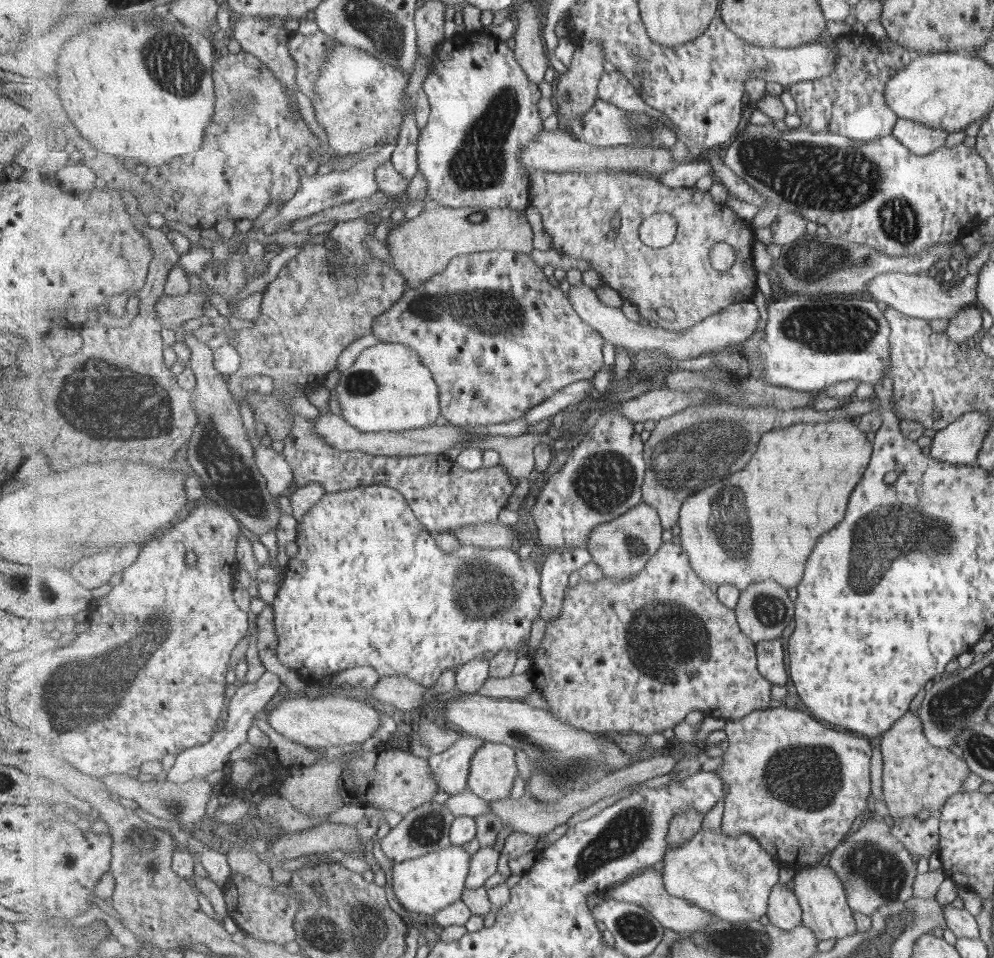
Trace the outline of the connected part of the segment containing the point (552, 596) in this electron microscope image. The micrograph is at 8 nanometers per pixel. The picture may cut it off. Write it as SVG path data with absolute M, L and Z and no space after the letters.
M587 547L554 549L543 565L542 591L545 608L542 619L548 624L560 620L564 613L570 576L592 562L592 552Z

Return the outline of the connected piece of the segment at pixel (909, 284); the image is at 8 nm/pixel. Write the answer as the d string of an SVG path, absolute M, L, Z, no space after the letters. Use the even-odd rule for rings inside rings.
M937 259L933 265L941 272L935 277L920 272L916 274L896 274L896 272L880 273L872 279L868 285L868 292L876 302L884 302L886 306L914 318L922 318L925 321L933 318L948 318L957 316L958 311L976 304L976 288L978 288L978 275L960 273L952 267L951 261ZM944 282L948 285L943 286Z

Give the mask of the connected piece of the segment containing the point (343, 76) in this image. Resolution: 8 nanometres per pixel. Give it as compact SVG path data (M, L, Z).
M342 42L334 45L334 51L322 67L316 83L318 93L312 100L316 120L325 129L334 151L341 158L347 158L380 144L384 147L399 143L406 120L416 110L408 86L410 77L400 67L385 64L374 52Z

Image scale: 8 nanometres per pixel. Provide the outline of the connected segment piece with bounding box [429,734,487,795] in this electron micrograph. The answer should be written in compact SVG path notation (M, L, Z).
M466 734L446 752L432 756L429 759L430 766L434 771L434 779L440 783L440 790L450 795L464 792L469 786L474 756L486 744L484 738Z

